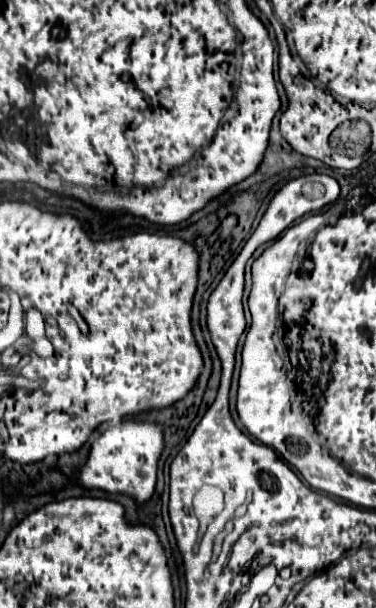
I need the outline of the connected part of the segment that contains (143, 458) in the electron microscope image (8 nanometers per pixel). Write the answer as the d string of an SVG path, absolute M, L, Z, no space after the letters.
M123 421L107 429L91 447L87 463L79 471L79 483L87 489L103 489L109 493L129 493L137 503L147 501L155 491L157 461L163 451L161 427L147 421Z

